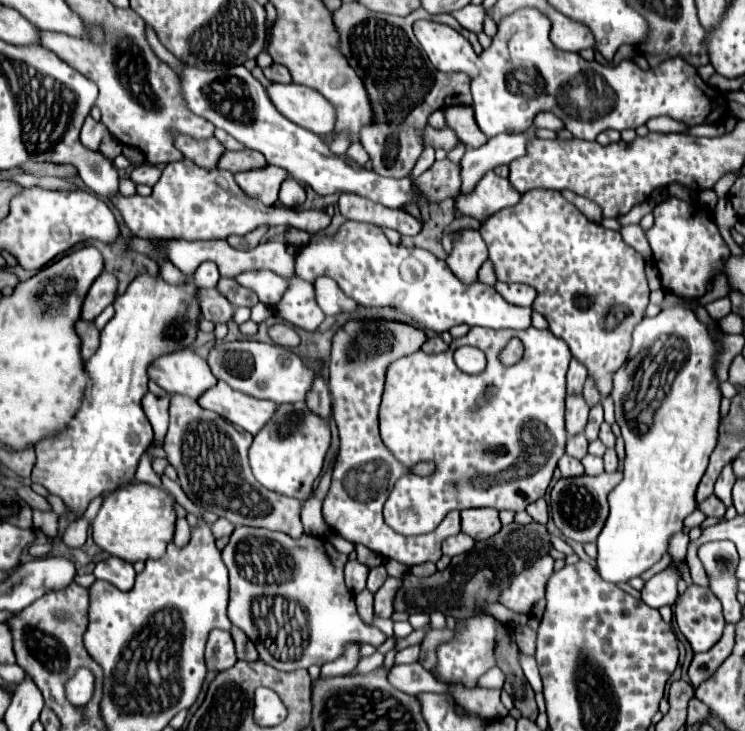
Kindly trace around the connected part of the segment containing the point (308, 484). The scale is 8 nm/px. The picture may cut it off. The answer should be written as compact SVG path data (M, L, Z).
M306 402L280 404L272 422L254 436L250 446L250 466L260 484L266 488L306 500L314 490L314 480L320 476L326 452L330 448L330 422L312 414Z

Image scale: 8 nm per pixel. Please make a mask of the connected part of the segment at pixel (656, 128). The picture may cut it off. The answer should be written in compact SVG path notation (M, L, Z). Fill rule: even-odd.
M658 116L646 122L650 132L686 132L690 130L690 126L684 126L684 122L676 122L674 118L668 116Z

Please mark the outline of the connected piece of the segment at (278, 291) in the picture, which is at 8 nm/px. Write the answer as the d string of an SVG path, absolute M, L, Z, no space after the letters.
M250 270L246 274L238 274L236 282L240 282L240 286L256 292L260 302L268 304L270 308L274 308L280 302L280 298L284 296L284 292L288 288L288 282L284 278L280 278L278 274L268 272L268 270L258 270L258 272Z

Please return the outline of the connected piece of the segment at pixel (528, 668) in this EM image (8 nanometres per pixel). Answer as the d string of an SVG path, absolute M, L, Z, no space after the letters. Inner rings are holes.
M520 654L520 664L522 664L524 676L530 682L530 686L534 688L534 692L540 692L542 690L542 680L540 680L540 674L538 674L536 658L534 656L526 656L526 654Z

